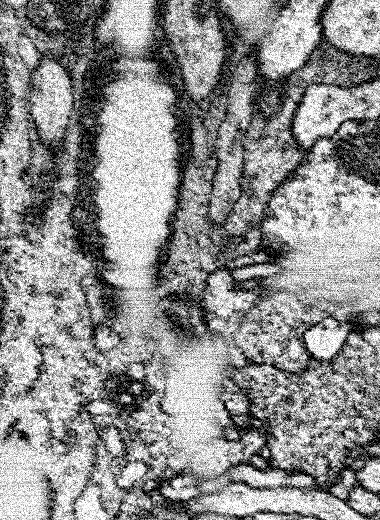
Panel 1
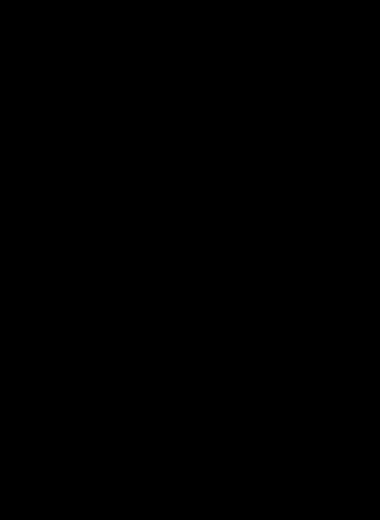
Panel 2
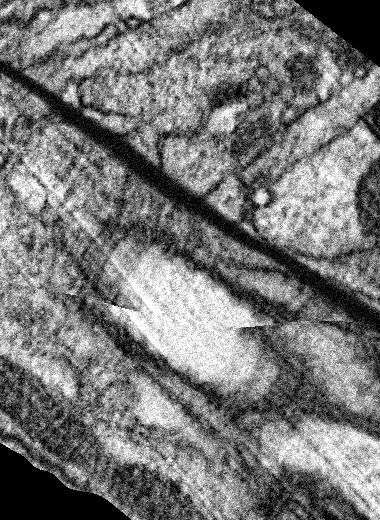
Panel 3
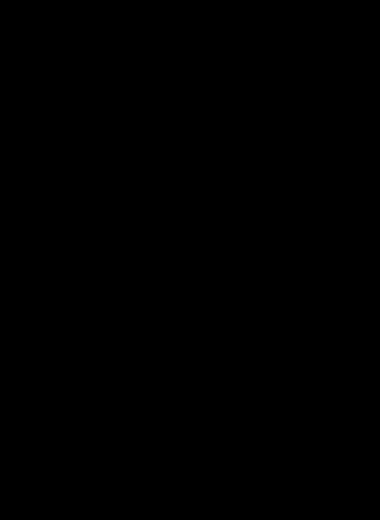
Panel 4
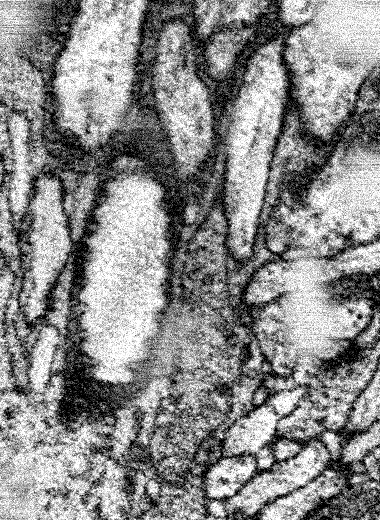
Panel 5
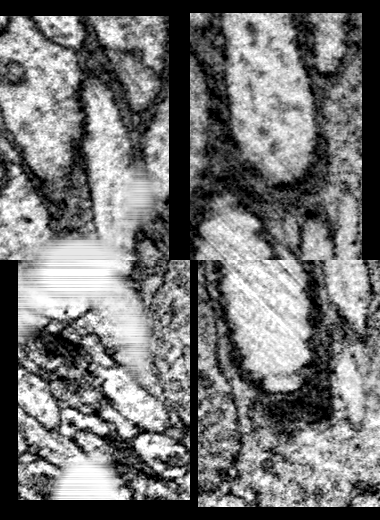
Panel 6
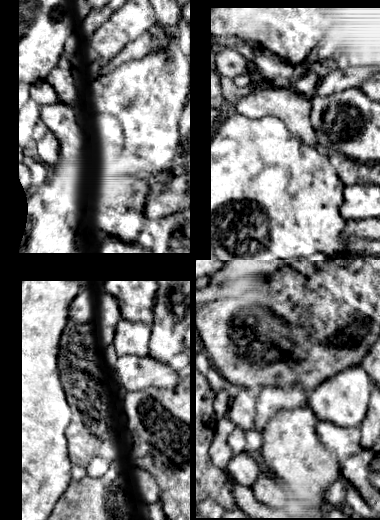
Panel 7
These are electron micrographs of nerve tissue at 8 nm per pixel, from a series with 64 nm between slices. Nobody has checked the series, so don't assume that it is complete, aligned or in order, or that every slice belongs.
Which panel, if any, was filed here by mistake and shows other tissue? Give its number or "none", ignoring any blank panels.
7

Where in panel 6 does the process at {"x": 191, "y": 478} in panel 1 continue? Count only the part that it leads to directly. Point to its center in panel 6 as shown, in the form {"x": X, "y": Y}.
{"x": 165, "y": 456}

